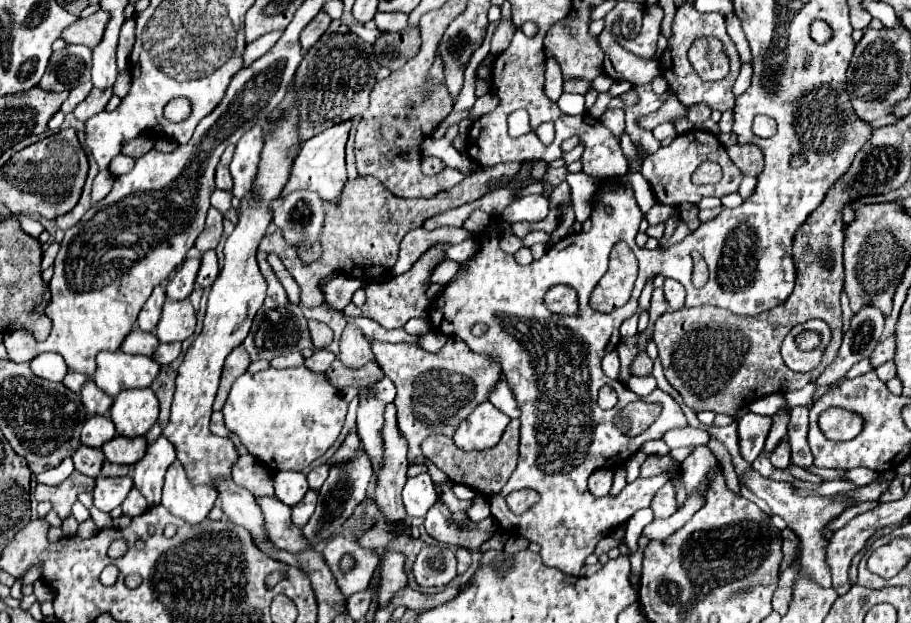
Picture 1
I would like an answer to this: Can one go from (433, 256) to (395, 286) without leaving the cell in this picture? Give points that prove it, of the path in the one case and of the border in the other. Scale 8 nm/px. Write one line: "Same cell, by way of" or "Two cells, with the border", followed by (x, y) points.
Same cell, by way of (396, 288)

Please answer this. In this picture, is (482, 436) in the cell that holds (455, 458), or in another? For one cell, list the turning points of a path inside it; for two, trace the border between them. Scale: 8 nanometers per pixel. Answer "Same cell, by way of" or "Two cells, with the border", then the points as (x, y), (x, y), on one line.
Two cells, with the border (453, 438), (454, 443), (462, 451), (482, 452), (486, 449), (493, 449), (496, 445), (499, 445), (502, 435), (511, 420)

